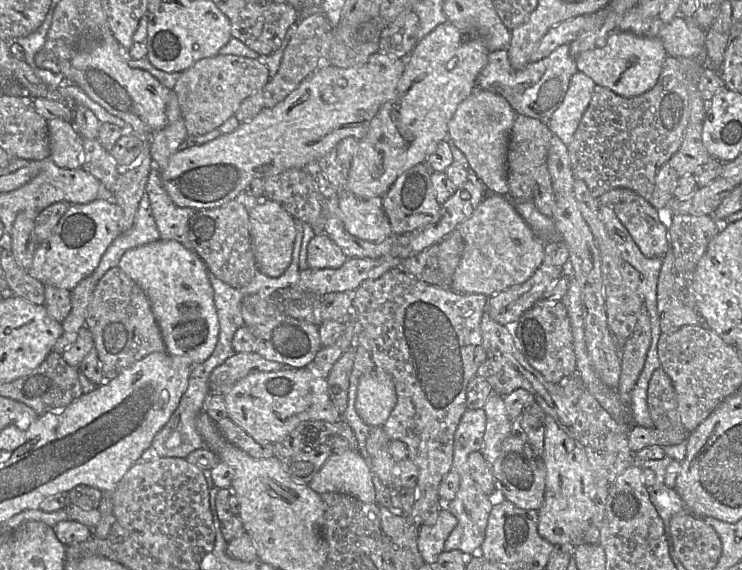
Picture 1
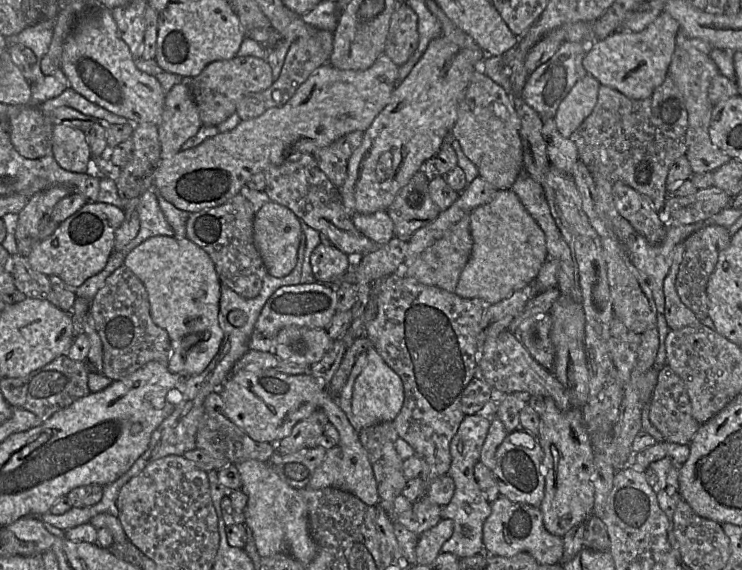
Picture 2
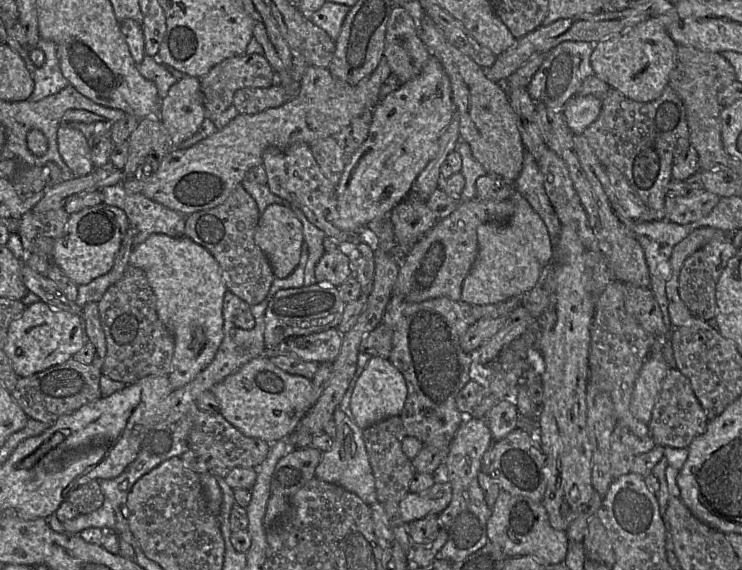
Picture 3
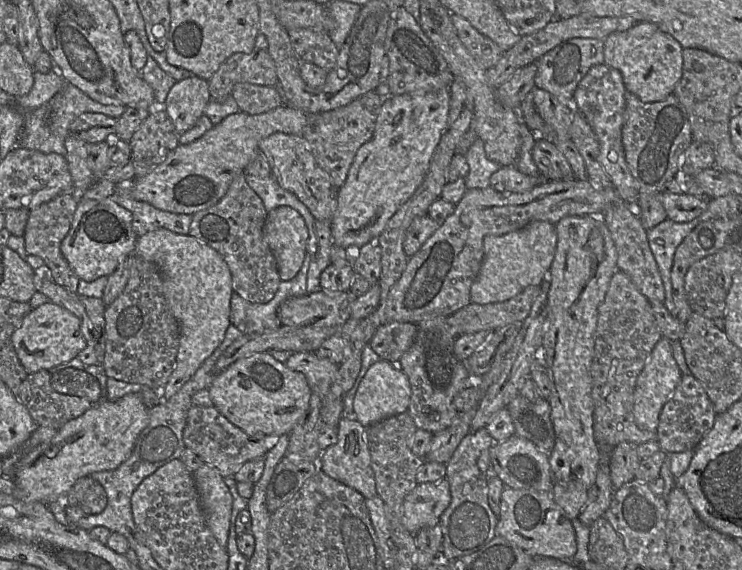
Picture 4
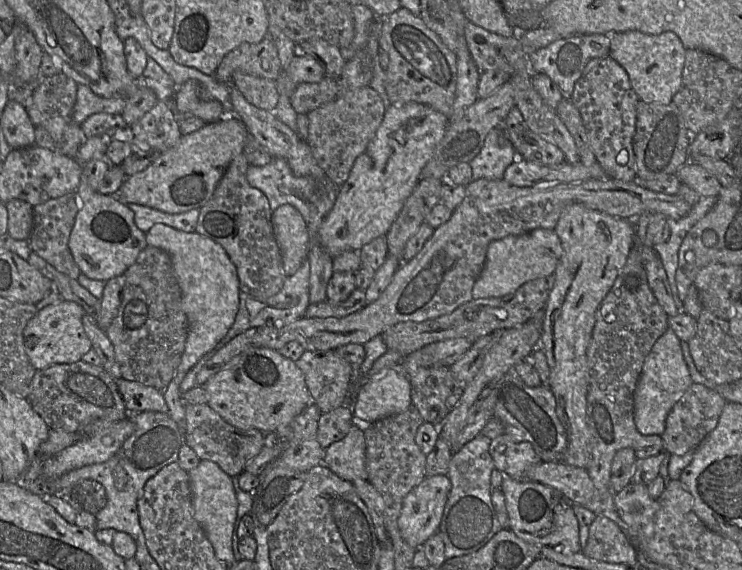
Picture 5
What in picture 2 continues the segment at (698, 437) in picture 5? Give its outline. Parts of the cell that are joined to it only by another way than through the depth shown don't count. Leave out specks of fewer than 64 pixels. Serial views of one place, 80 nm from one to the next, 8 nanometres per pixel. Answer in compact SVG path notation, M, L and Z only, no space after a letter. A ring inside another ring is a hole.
M667 364L658 371L657 384L650 400L649 419L664 441L680 445L689 445L701 426L692 416L685 383Z

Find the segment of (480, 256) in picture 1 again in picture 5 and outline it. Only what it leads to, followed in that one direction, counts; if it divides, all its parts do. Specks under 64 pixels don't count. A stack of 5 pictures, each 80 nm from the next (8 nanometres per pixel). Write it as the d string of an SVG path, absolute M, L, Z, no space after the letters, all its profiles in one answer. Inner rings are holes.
M538 228L492 241L483 270L472 289L473 299L503 297L529 281L549 276L554 273L561 255L562 245L555 230Z

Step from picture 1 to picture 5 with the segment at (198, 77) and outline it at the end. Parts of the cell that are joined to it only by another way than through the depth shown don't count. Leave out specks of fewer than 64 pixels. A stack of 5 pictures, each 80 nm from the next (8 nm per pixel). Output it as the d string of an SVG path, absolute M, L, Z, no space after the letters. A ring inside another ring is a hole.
M263 39L259 43L243 43L229 52L222 59L214 76L221 83L230 83L234 72L241 71L276 80L281 70L275 43L272 39Z

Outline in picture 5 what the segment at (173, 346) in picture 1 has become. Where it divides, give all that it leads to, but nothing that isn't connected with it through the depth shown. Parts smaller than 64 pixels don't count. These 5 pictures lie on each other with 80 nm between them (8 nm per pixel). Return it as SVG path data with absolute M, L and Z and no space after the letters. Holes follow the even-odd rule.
M155 224L145 233L147 246L157 247L167 252L182 292L182 308L185 312L189 331L180 365L163 391L169 408L169 415L182 434L187 427L186 403L180 385L186 374L197 362L225 337L235 321L239 309L239 279L237 270L225 249L212 239L197 232L184 232L166 224Z

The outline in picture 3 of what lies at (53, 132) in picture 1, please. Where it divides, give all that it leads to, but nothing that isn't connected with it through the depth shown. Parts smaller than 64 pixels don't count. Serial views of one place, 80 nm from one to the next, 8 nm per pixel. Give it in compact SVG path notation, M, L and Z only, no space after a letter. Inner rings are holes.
M60 125L57 142L59 154L77 177L89 175L96 169L90 158L88 140L81 131L67 125Z

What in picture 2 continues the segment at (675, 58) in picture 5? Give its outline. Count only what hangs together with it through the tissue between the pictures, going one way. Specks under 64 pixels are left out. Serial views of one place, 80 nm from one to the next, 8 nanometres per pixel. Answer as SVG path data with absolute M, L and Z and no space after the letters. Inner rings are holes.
M662 11L641 31L618 29L604 39L586 45L583 67L602 85L609 86L630 99L647 99L668 75L678 31L677 21Z

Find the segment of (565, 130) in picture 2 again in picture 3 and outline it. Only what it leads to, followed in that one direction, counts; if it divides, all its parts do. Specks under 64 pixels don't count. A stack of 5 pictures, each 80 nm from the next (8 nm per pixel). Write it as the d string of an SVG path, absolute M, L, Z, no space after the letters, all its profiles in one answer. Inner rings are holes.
M576 94L565 104L562 111L571 131L574 134L582 134L597 120L601 106L602 102L593 95Z

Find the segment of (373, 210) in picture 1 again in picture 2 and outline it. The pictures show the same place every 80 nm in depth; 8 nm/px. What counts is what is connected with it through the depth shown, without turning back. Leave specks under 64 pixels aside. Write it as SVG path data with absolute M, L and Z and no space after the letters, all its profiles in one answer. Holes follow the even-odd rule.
M386 210L373 214L354 213L350 219L359 232L378 245L394 237L394 225Z

